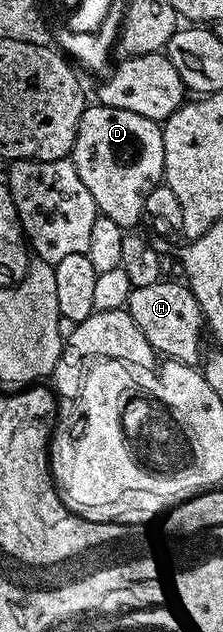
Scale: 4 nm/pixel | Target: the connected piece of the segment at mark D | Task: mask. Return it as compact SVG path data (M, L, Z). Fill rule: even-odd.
M98 103L88 104L80 117L69 158L95 198L98 212L123 229L139 225L151 189L160 186L164 178L161 128L142 114Z

